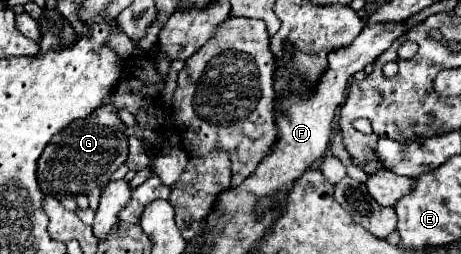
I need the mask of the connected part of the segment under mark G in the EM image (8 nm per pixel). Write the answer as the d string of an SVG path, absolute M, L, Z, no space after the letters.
M108 106L96 108L88 118L76 120L58 132L44 148L38 166L44 166L42 192L46 196L74 198L78 194L88 194L94 188L108 184L114 170L118 170L128 156L128 138L122 134L122 120Z

